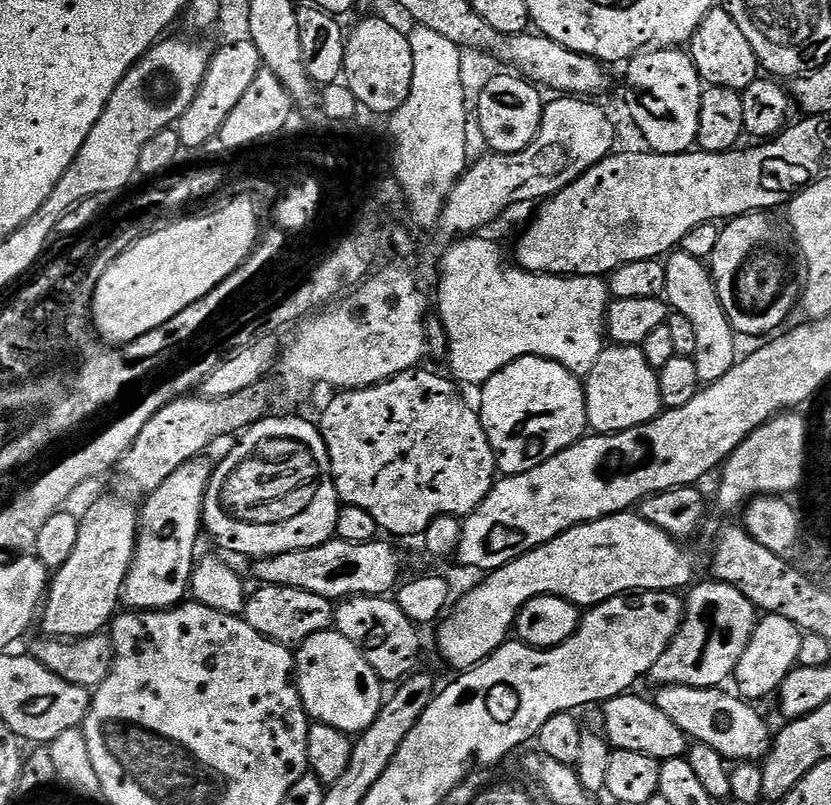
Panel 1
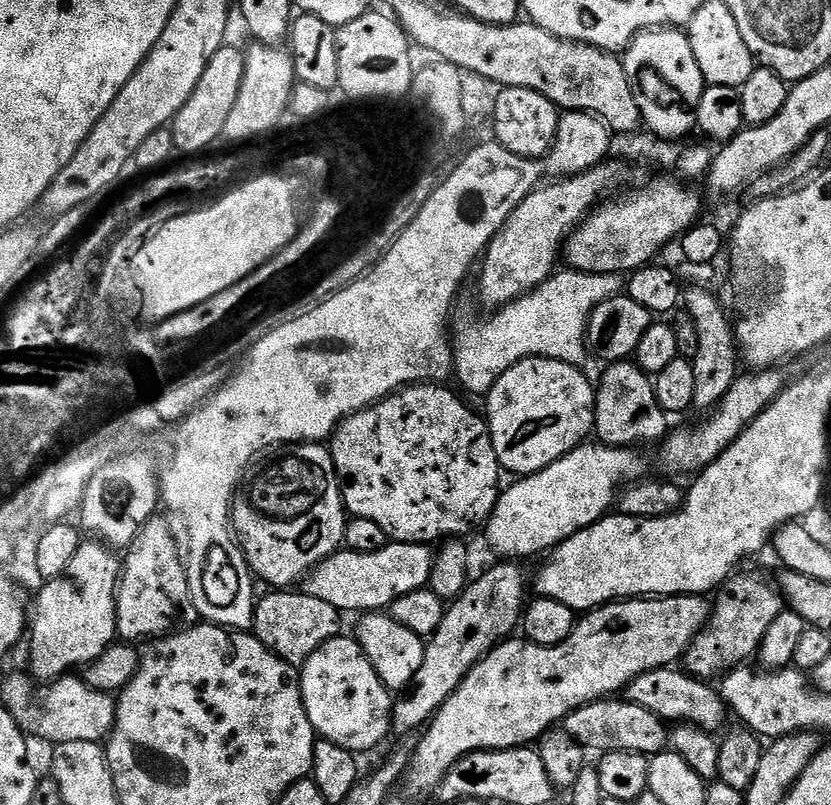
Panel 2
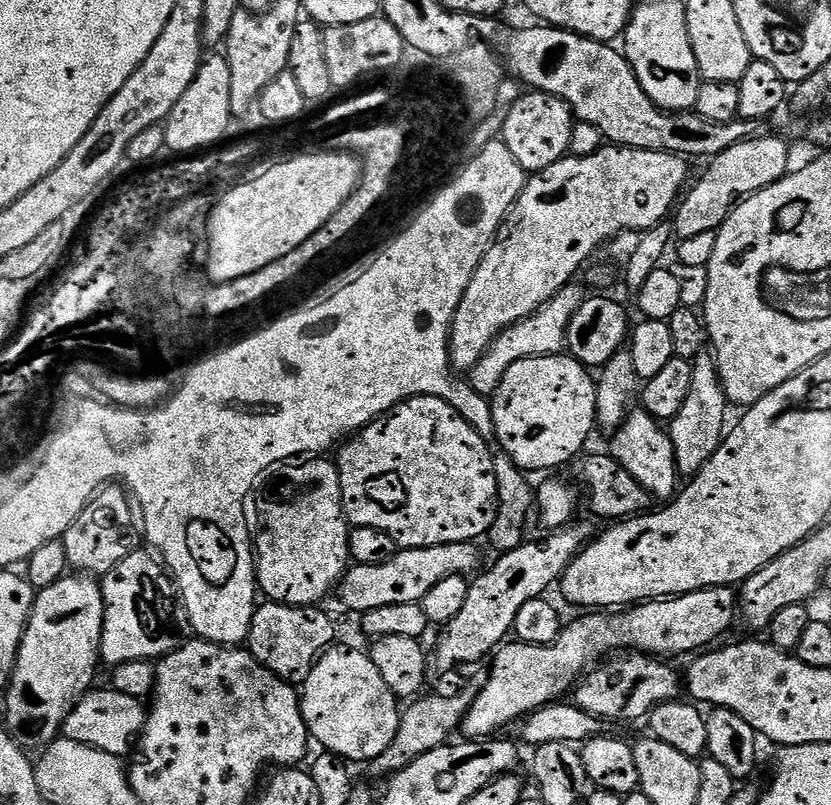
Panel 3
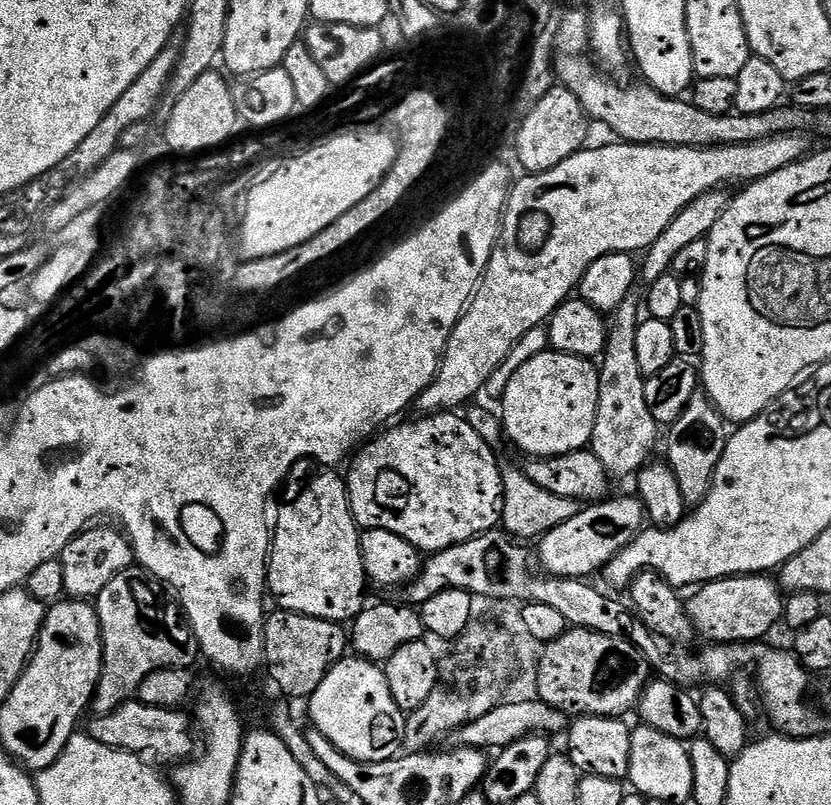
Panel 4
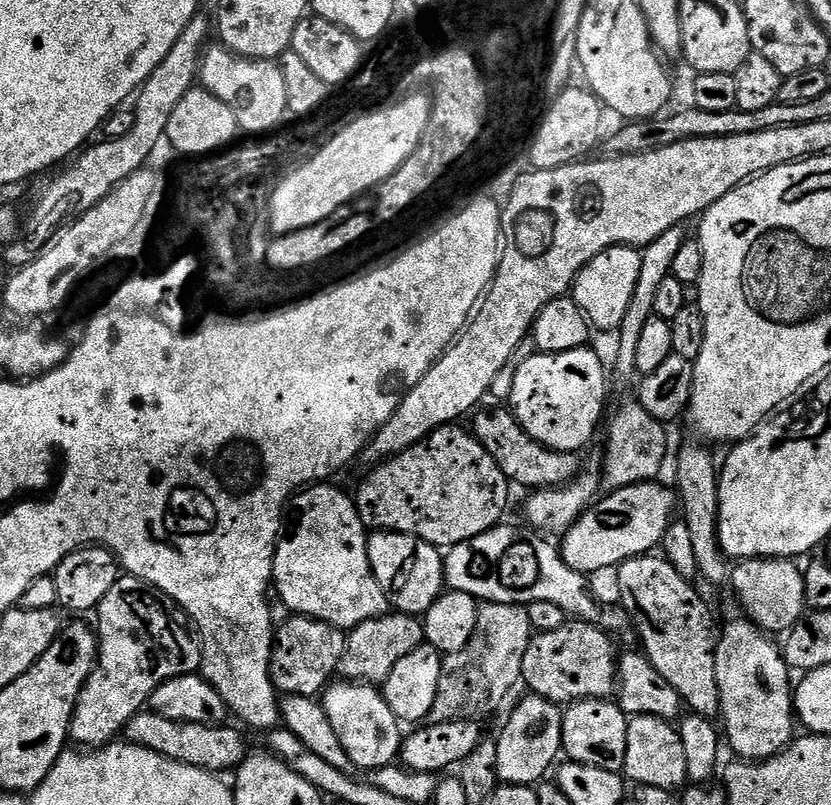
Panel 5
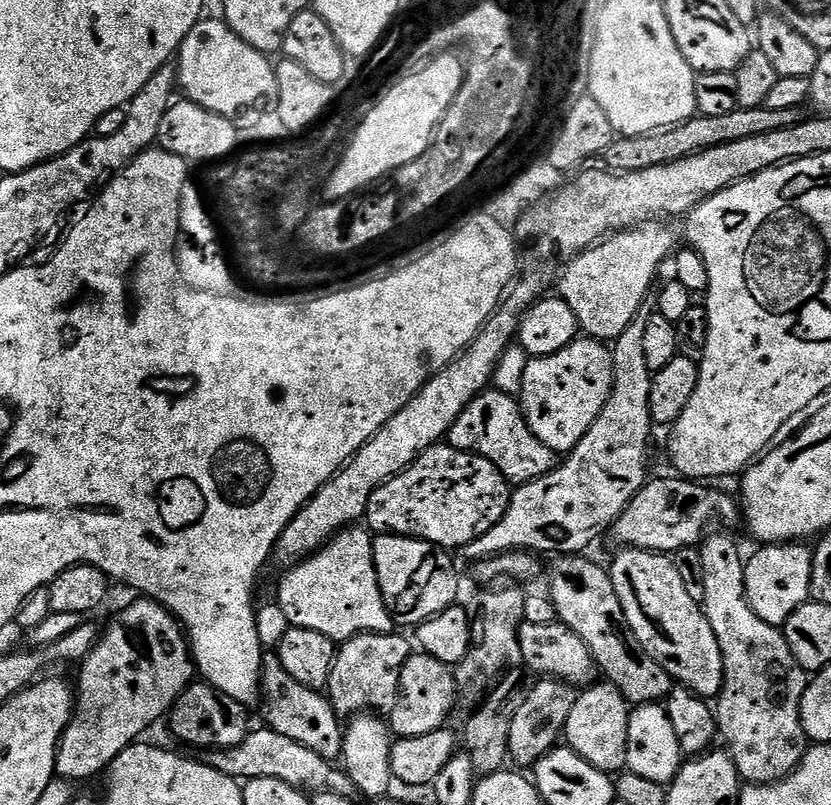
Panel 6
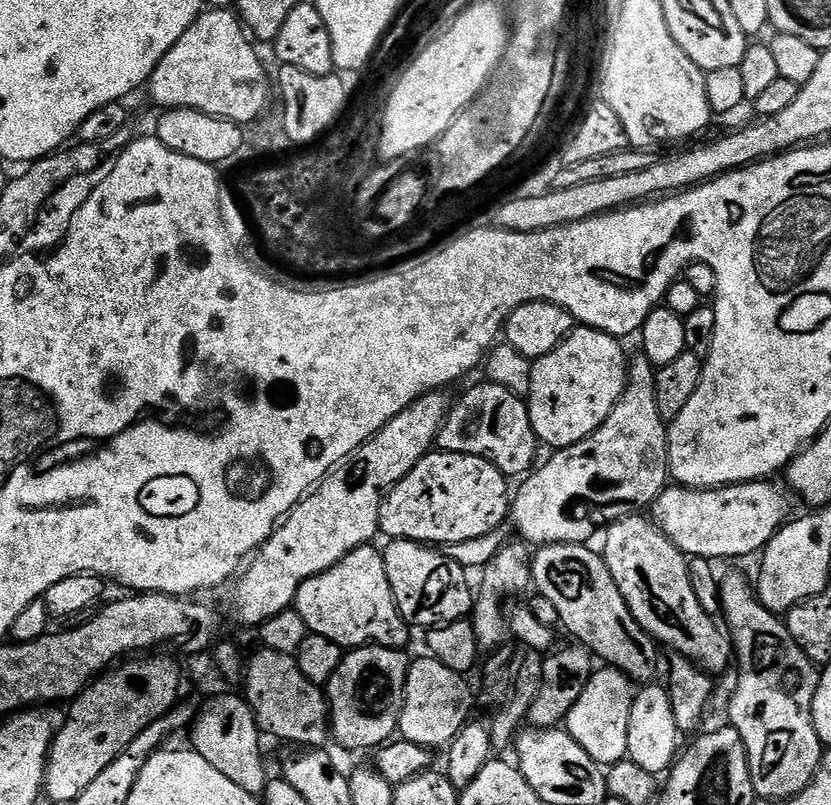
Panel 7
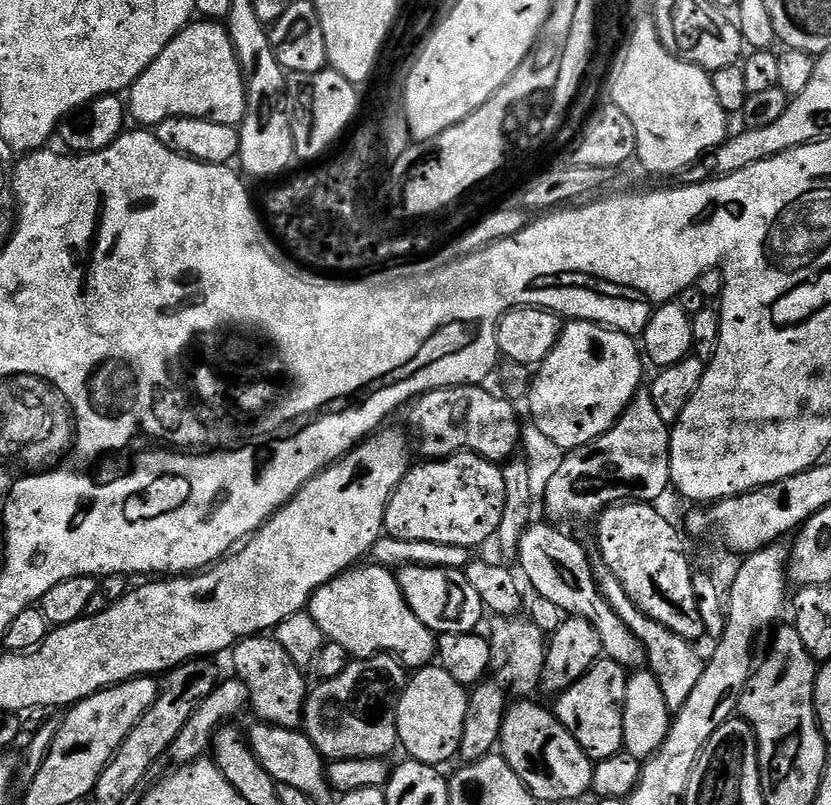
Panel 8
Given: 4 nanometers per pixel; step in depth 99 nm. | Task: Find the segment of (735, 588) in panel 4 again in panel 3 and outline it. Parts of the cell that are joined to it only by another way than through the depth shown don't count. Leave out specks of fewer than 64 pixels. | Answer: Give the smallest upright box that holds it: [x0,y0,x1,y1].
[462,587,738,738]

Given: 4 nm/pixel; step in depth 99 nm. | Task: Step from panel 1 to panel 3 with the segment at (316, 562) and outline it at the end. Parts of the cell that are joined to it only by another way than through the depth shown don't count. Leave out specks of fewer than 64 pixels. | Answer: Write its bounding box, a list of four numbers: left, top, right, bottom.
[338,542,481,614]

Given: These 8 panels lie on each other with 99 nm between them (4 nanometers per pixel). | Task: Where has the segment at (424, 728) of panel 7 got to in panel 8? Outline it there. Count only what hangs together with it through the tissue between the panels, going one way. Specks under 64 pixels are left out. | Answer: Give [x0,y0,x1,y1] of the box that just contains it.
[396,666,468,766]

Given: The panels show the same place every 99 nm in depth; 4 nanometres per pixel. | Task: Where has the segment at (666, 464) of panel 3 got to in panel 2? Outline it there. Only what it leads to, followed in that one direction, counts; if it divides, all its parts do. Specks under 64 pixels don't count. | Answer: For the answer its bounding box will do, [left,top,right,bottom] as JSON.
[594,362,670,448]

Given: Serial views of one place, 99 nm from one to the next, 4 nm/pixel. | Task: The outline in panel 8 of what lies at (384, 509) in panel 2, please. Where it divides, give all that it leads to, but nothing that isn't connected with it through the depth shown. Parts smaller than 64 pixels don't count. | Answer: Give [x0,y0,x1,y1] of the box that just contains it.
[384,452,506,550]

